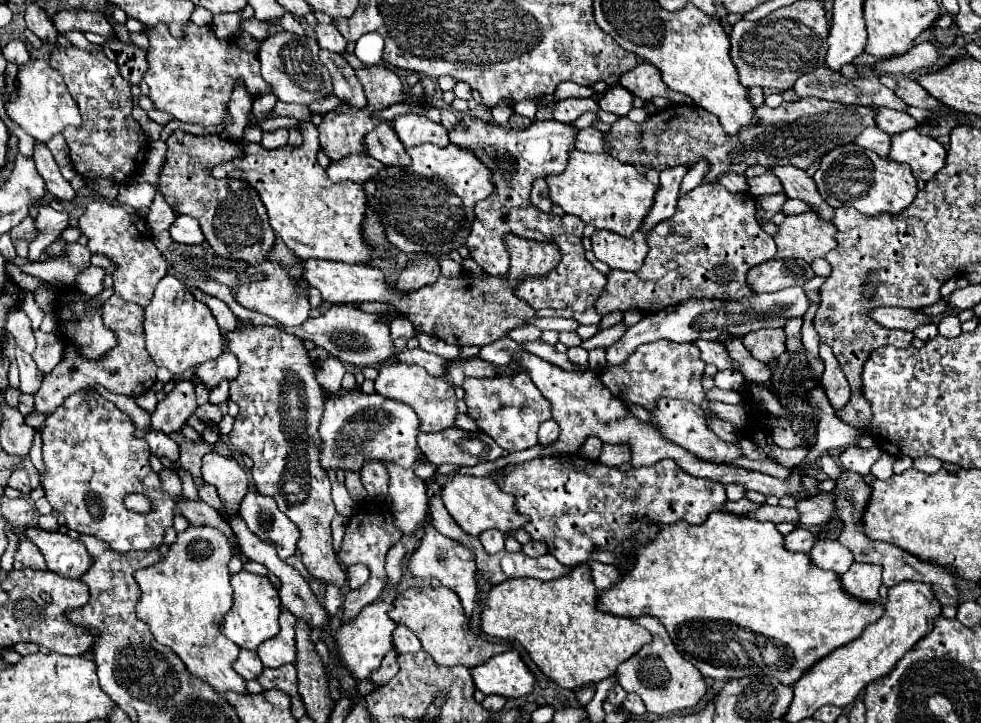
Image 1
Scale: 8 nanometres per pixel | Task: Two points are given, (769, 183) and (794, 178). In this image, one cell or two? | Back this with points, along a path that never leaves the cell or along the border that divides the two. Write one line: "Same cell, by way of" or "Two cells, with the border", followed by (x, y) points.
Two cells, with the border (771, 168), (771, 170), (774, 172), (774, 175), (776, 175), (776, 177), (779, 177), (780, 181), (782, 182), (784, 188), (784, 195)

